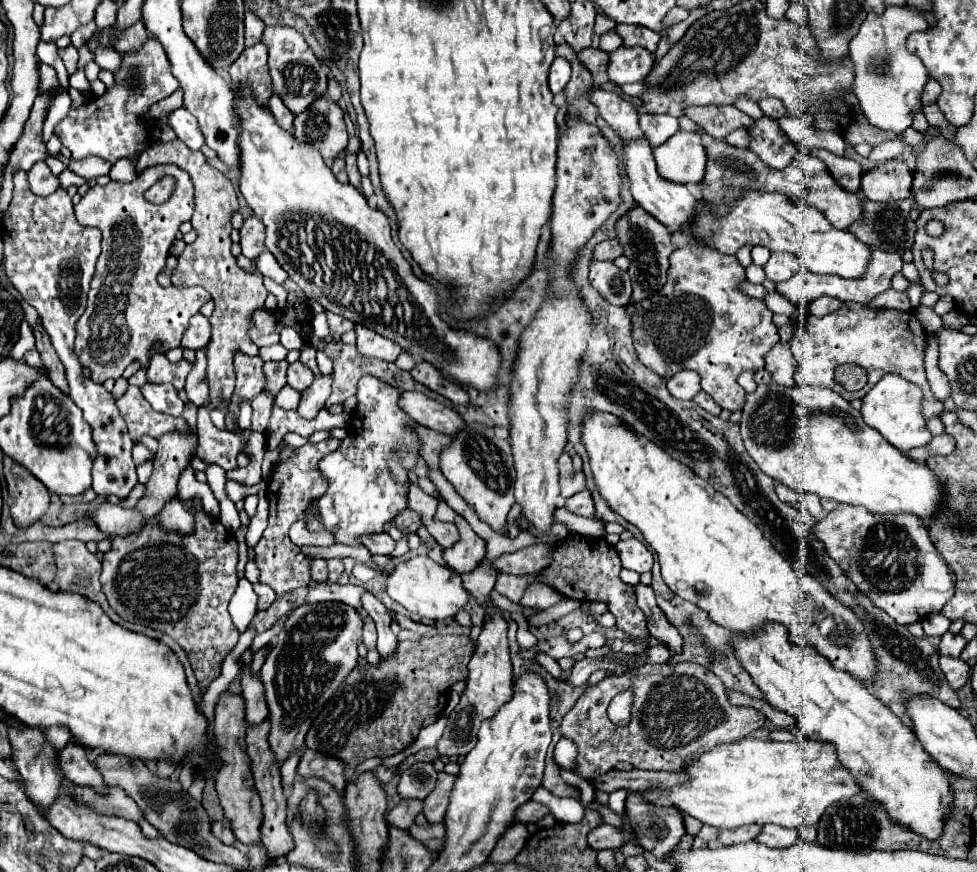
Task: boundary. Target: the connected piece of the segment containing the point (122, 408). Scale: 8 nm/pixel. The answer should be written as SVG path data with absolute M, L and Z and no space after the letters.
M130 385L126 395L122 399L116 401L118 411L122 415L122 419L126 421L128 433L132 437L134 443L140 443L140 439L144 435L150 437L160 437L164 433L190 433L190 427L186 423L186 419L182 417L170 417L170 415L160 415L156 411L152 411L152 407L148 407L148 401L142 397L140 389Z

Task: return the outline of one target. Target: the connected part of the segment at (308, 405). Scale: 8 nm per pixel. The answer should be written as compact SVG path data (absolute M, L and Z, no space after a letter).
M320 375L314 379L314 383L302 393L300 405L298 405L298 415L304 419L314 419L318 411L324 407L326 399L332 393L332 375Z

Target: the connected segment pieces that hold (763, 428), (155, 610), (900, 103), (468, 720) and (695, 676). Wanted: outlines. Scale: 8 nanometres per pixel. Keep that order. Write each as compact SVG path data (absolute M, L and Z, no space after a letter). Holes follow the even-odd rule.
M778 383L758 385L756 391L746 395L740 429L744 447L756 465L766 475L794 491L816 493L818 497L834 499L846 505L864 505L870 513L880 515L912 513L924 521L932 519L942 503L944 485L940 479L936 479L936 475L924 463L916 463L892 447L876 429L862 421L860 411L852 409L846 399L828 387L784 387Z
M210 517L196 519L196 525L190 533L166 531L160 524L156 523L153 526L152 523L148 523L138 533L130 533L126 537L114 537L112 549L104 555L102 577L100 577L108 605L122 619L162 631L170 635L186 651L202 693L220 675L224 657L234 649L240 637L228 613L230 597L238 587L238 575L236 575L238 543L224 525L210 527L208 519Z
M890 5L884 15L868 13L856 37L850 41L850 63L854 67L852 93L858 97L860 107L872 127L882 131L904 133L914 115L922 109L922 91L928 83L928 69L924 63L908 53L906 39L914 31L926 31L928 21L922 11L908 5Z
M492 605L490 611L494 615L492 615L492 619L486 617L484 629L482 629L482 633L478 637L476 655L472 657L472 661L468 665L468 679L466 679L468 687L466 687L464 695L460 697L460 703L448 715L444 735L440 737L440 741L436 745L440 757L454 759L454 757L468 755L476 745L476 735L478 735L480 723L484 719L490 719L492 715L496 715L496 711L504 703L508 703L512 699L512 695L514 695L514 691L512 691L512 663L510 663L510 651L508 651L508 641L506 641L508 623L502 619L500 609L496 609Z
M668 663L668 665L644 665L640 671L632 675L608 675L598 685L584 689L584 693L578 697L576 705L564 715L560 723L562 737L572 739L578 745L578 767L576 775L582 779L596 779L610 769L614 769L616 763L626 761L634 769L646 769L646 771L676 771L684 763L690 763L698 759L702 753L710 751L712 747L724 743L724 741L738 741L756 729L764 725L766 717L756 711L754 707L744 705L732 705L728 701L728 691L724 691L724 685L712 671L706 667L700 667L696 663ZM624 687L634 687L634 707L632 707L632 721L626 727L616 727L608 715L606 707L612 701L612 697Z

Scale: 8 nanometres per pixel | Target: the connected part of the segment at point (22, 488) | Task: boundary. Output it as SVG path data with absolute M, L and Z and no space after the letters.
M4 457L4 477L8 481L8 493L12 497L12 519L16 525L28 525L46 513L50 505L48 489L22 465Z

